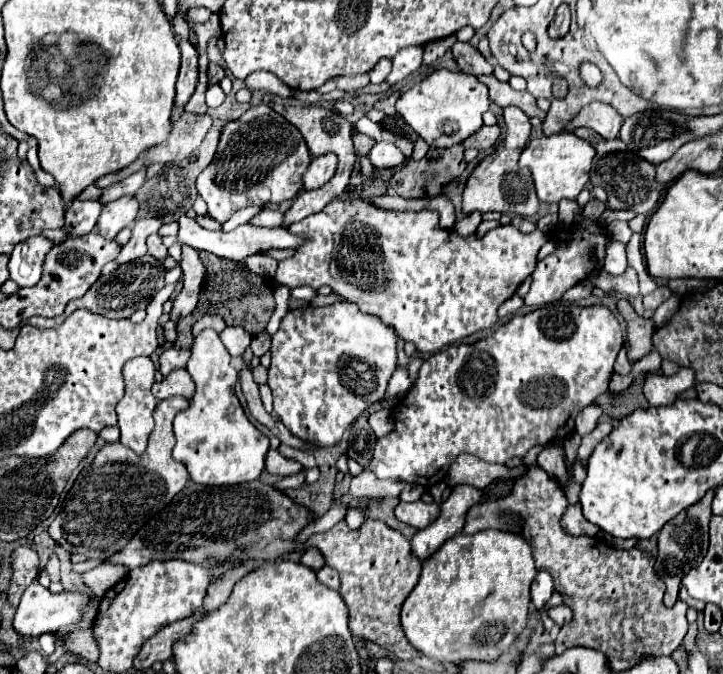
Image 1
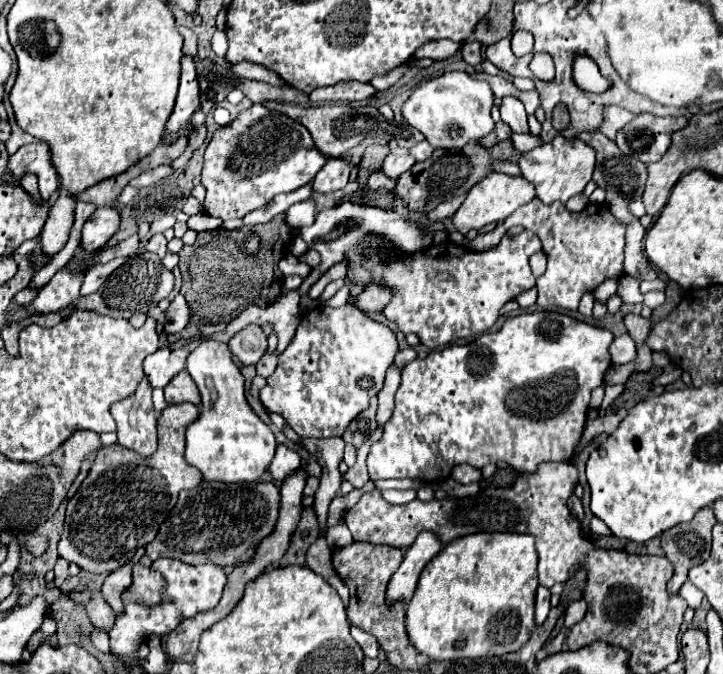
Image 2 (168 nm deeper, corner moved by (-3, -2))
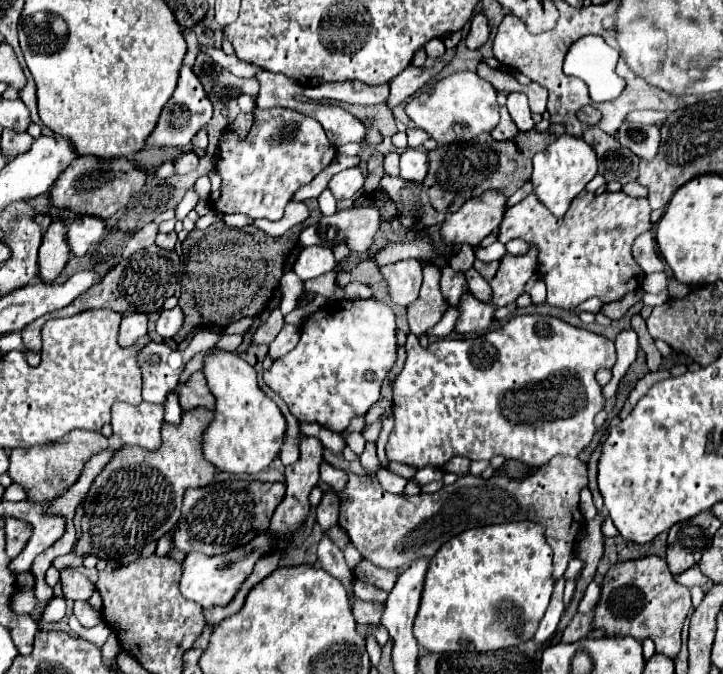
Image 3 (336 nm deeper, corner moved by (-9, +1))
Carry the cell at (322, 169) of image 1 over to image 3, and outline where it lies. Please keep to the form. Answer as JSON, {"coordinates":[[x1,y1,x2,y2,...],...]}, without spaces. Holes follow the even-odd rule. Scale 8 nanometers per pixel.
{"coordinates":[[348,168,348,170,342,170,340,174,336,174,330,180,328,188,336,196,336,200,346,200,346,198,352,198,358,190,362,190,362,186,364,186,364,176,362,176,360,168]]}

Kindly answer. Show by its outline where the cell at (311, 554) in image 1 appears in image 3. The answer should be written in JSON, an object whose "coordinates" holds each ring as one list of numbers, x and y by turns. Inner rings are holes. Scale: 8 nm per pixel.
{"coordinates":[[391,462,388,464,388,466,386,466,386,469,403,476,407,480,411,479,417,471,417,469,412,466,408,467,407,465,399,464,396,462]]}

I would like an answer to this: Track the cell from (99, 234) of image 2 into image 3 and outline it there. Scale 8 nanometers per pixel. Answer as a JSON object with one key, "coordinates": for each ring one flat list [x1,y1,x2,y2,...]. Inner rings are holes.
{"coordinates":[[80,216,68,224,66,244,74,256,84,256,88,246,104,234,104,222,96,216]]}

